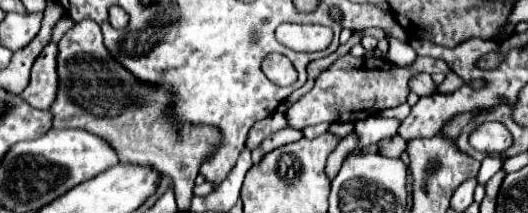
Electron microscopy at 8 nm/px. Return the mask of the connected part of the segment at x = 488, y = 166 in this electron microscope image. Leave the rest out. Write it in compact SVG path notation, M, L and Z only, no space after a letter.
M484 158L482 160L482 168L480 168L478 176L476 176L476 182L478 184L486 184L488 178L494 176L500 170L500 166L502 166L502 160L500 158Z

